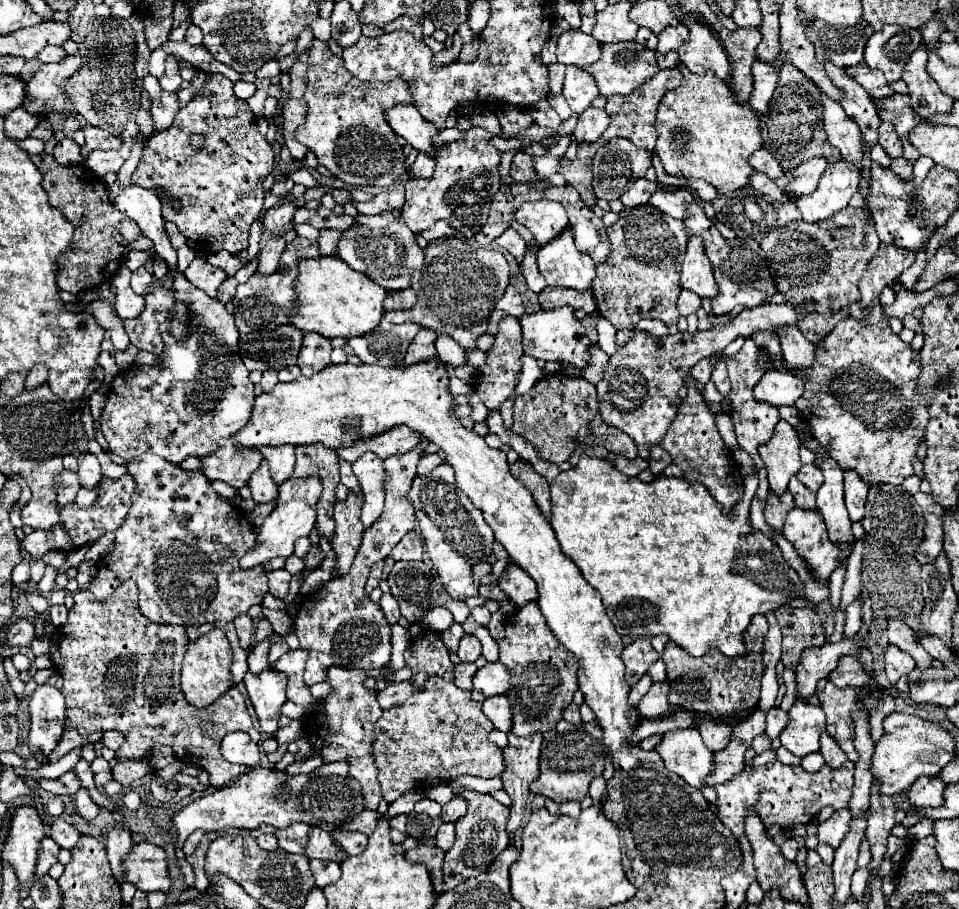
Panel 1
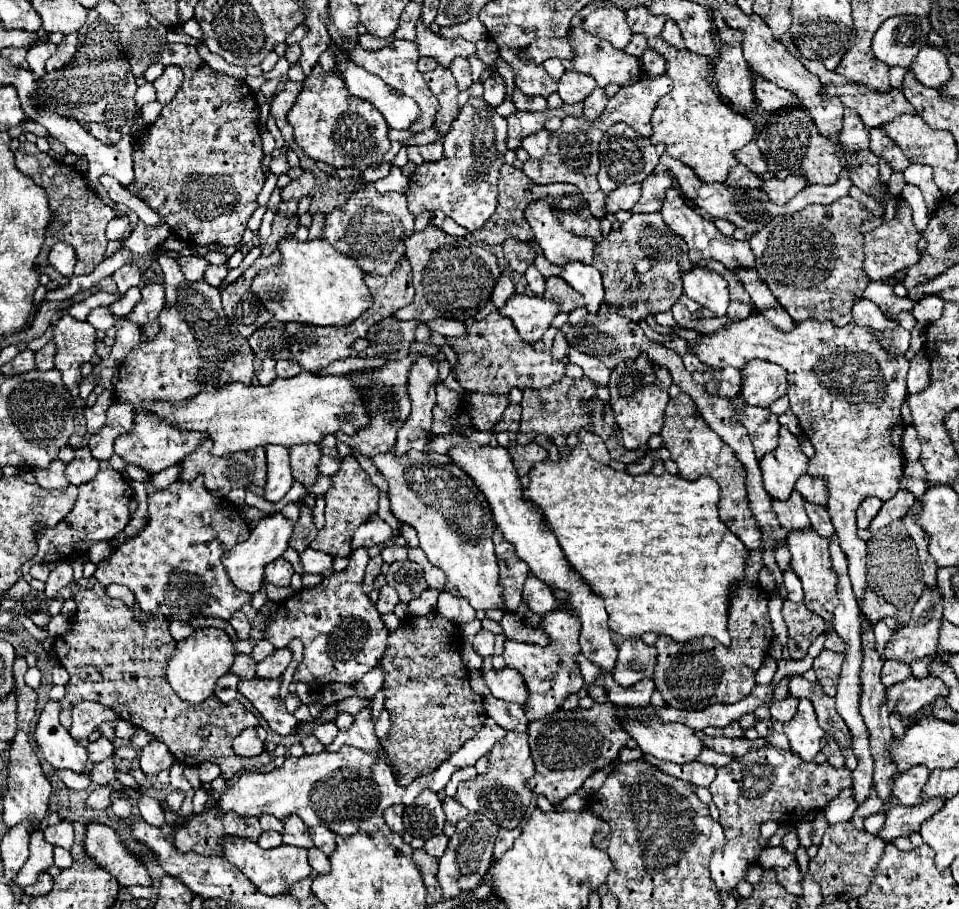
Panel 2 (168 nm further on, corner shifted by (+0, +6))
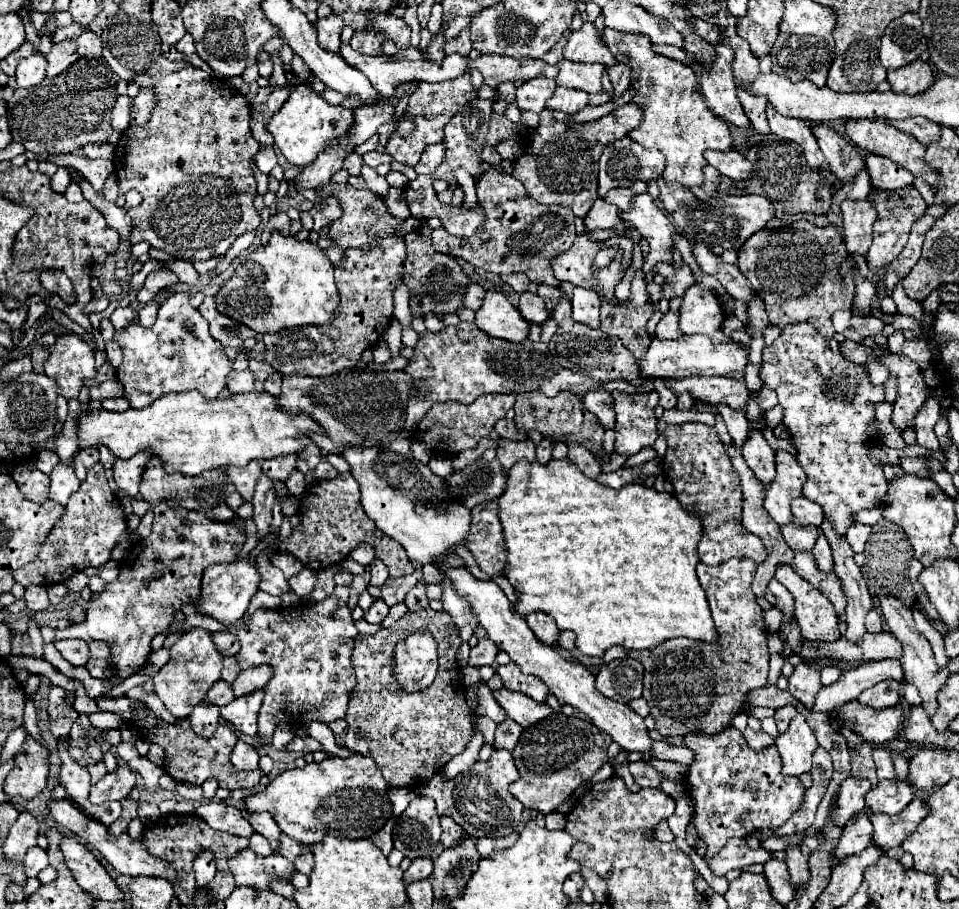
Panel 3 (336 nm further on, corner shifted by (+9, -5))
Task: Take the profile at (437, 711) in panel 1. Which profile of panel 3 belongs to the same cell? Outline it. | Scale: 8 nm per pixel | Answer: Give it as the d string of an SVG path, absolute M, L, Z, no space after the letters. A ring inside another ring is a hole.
M431 608L421 612L407 612L391 628L383 628L373 636L359 636L353 652L353 666L357 676L355 692L347 710L347 738L345 746L367 754L377 762L383 778L395 788L413 788L433 774L437 774L445 762L455 754L461 754L473 738L471 708L465 700L465 686L461 680L461 668L455 658L461 644L459 630L455 628L447 612L435 612ZM413 632L431 632L437 642L439 670L433 684L421 692L405 692L393 676L393 654L397 642L405 640Z

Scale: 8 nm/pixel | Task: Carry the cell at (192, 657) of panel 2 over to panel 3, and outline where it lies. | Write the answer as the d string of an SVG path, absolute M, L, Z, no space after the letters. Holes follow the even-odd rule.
M193 628L185 632L173 646L171 646L171 658L169 662L155 674L153 686L155 694L161 698L165 708L175 718L185 718L193 712L195 704L199 704L207 690L221 678L221 652L215 648L211 634L203 628Z

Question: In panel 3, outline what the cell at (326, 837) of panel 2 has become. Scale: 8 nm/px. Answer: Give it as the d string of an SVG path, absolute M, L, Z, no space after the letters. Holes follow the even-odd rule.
M287 834L281 836L281 848L279 848L279 854L287 856L289 860L295 860L295 858L301 854L301 848L303 848L303 844L299 844L297 840L289 838Z

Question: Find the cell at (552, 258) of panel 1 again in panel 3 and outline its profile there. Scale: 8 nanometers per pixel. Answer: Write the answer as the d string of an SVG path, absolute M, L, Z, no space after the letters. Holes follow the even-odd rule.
M575 286L573 288L573 298L571 298L571 306L573 306L573 320L587 324L591 328L599 328L599 306L601 300L597 296L597 292Z

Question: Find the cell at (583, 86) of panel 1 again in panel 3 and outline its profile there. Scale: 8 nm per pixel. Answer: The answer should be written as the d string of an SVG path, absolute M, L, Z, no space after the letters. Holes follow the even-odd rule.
M557 86L557 90L553 92L551 100L547 102L547 108L551 110L561 110L565 114L575 114L581 108L585 108L589 104L589 94L583 90L571 90L571 88L563 88Z

